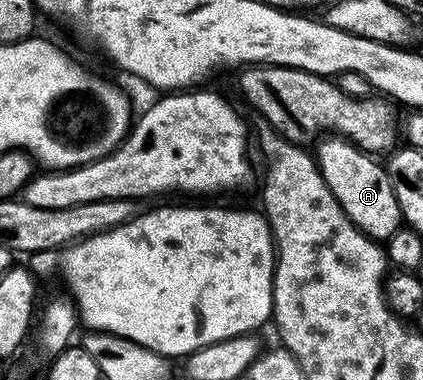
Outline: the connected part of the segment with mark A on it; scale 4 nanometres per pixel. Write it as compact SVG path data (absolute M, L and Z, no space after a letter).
M328 136L319 143L320 151L315 151L314 157L318 163L318 169L322 177L326 180L326 184L330 188L330 192L338 200L338 204L346 212L346 216L354 225L367 234L373 240L388 240L402 226L402 215L399 208L398 197L395 196L394 184L388 175L387 169L373 155L359 150L358 147L352 145L347 138L339 136Z

